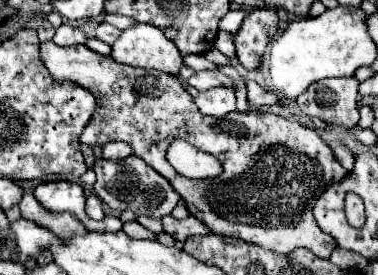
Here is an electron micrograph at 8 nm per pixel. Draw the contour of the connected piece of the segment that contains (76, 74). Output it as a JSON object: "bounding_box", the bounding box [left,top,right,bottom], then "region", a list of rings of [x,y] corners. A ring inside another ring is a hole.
{"bounding_box":[39,41,347,259],"region":[[[45,41],[39,53],[53,79],[77,83],[97,97],[97,109],[83,129],[79,143],[103,147],[109,141],[123,141],[131,145],[137,157],[171,183],[181,199],[185,199],[189,213],[205,223],[209,231],[239,237],[277,253],[303,247],[321,259],[331,255],[327,247],[337,247],[337,241],[317,227],[311,209],[315,193],[319,199],[319,195],[329,185],[341,181],[347,171],[315,129],[261,111],[235,111],[221,119],[201,115],[175,75],[121,65],[85,45],[59,47],[53,41]],[[173,139],[185,139],[193,147],[215,155],[223,165],[223,173],[215,179],[185,179],[179,175],[165,159]]]}

